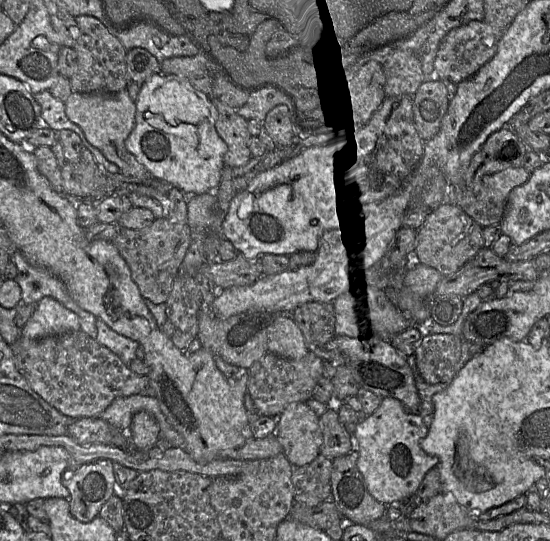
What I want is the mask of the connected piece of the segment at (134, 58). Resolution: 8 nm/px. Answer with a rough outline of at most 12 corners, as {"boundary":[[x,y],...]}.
{"boundary":[[139,47],[127,51],[126,90],[134,101],[160,72],[160,60]]}

